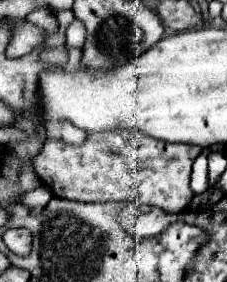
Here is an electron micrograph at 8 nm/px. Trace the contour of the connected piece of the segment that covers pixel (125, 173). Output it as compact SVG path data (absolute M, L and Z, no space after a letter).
M112 131L112 133L90 133L82 145L68 145L64 141L46 139L40 153L32 159L32 167L40 177L42 185L46 185L54 197L70 199L80 203L124 203L134 201L138 205L154 205L166 213L180 213L192 199L192 191L188 187L192 163L200 155L200 147L194 145L164 145L154 139L132 139L142 137L138 133L128 131Z

